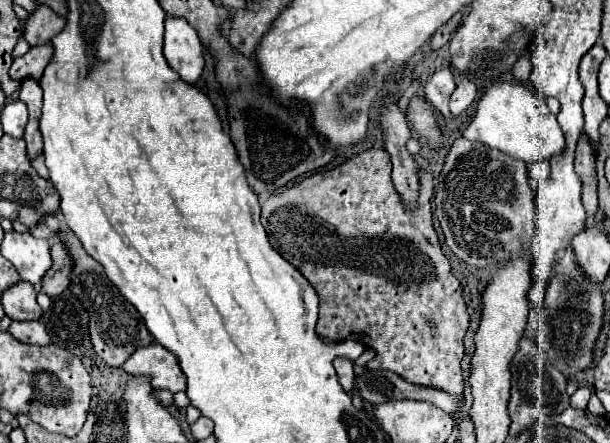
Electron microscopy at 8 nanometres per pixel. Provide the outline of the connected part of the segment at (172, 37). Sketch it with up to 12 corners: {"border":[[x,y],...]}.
{"border":[[165,18],[167,64],[195,84],[203,44],[183,18]]}

